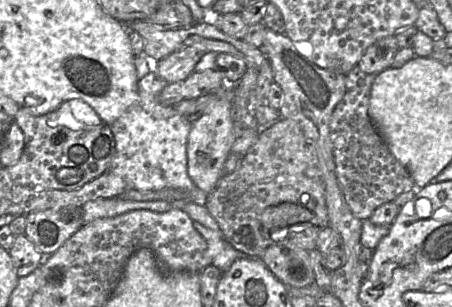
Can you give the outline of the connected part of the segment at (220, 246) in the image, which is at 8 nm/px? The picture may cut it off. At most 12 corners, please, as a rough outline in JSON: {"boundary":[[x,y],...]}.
{"boundary":[[193,221],[205,239],[211,265],[222,273],[247,258],[215,231]]}

